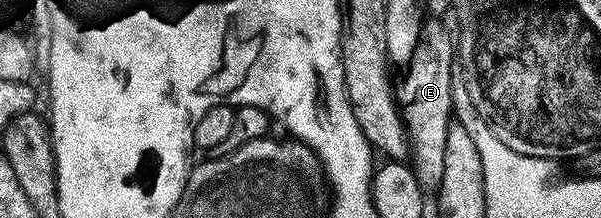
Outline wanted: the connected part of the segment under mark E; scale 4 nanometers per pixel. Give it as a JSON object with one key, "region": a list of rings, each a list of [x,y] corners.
{"region":[[[439,19],[423,26],[413,59],[406,66],[407,78],[397,93],[402,106],[407,138],[411,140],[415,178],[424,191],[438,191],[445,179],[445,146],[453,124],[453,87],[457,80],[457,41]]]}

